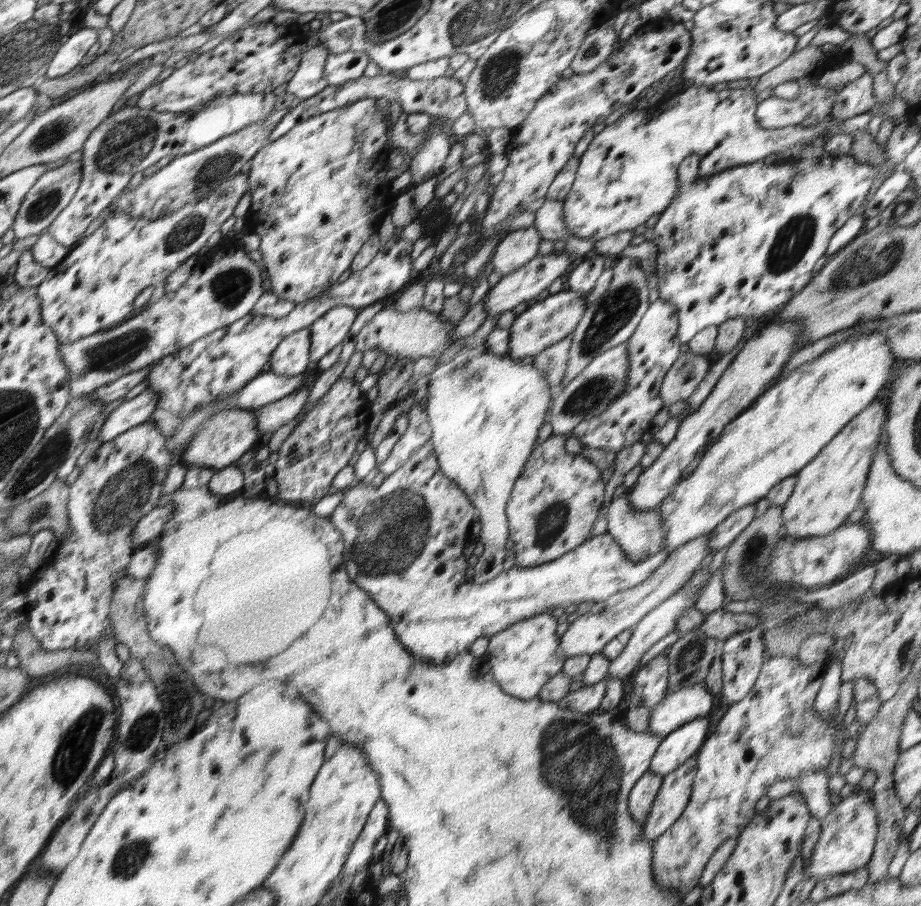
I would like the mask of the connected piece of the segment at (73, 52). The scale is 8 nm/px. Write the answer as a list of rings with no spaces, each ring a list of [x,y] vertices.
[[[88,25],[71,34],[49,61],[46,78],[53,79],[68,75],[70,70],[74,71],[76,66],[80,66],[80,60],[96,42],[96,36],[99,36],[99,32]]]

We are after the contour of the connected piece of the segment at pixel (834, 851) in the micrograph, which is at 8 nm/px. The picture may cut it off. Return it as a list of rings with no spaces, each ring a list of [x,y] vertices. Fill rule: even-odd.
[[[872,791],[851,793],[837,804],[821,821],[821,831],[814,847],[808,876],[810,879],[822,879],[830,875],[854,872],[865,867],[872,857],[878,834],[877,812],[872,801]]]

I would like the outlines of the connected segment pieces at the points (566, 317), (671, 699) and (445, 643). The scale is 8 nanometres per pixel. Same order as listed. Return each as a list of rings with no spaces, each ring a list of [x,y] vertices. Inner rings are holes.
[[[574,290],[559,291],[549,294],[543,300],[536,301],[519,314],[509,328],[510,338],[508,343],[508,356],[516,360],[526,356],[535,356],[544,349],[560,342],[568,335],[571,335],[576,325],[583,317],[589,304],[586,302],[586,295]]]
[[[695,684],[668,693],[650,712],[649,730],[653,736],[665,737],[673,730],[695,718],[709,718],[714,710],[716,697],[703,684]]]
[[[431,441],[424,443],[379,487],[356,484],[348,488],[340,504],[329,516],[343,538],[344,565],[350,581],[362,588],[389,616],[398,641],[418,658],[432,660],[435,664],[450,662],[462,651],[469,650],[480,637],[490,638],[520,622],[522,618],[552,612],[558,607],[579,605],[585,601],[598,603],[608,600],[618,592],[646,582],[668,558],[669,551],[660,550],[644,560],[628,560],[614,537],[606,532],[540,566],[513,567],[485,585],[474,585],[470,580],[464,584],[462,580],[468,580],[462,578],[464,572],[446,572],[446,564],[456,560],[462,554],[464,544],[471,540],[470,526],[479,520],[479,512],[455,481],[444,476],[433,451]]]

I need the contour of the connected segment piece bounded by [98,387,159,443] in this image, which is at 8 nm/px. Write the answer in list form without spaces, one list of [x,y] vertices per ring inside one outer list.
[[[149,387],[136,397],[124,401],[107,416],[98,438],[103,443],[110,442],[127,430],[148,421],[158,401],[159,396]]]

